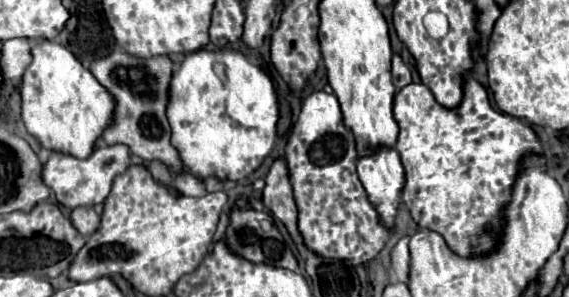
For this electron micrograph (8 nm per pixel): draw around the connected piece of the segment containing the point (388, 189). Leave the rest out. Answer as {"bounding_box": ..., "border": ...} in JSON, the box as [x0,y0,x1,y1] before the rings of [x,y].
{"bounding_box":[357,147,405,227],"border":[[[377,147],[371,155],[357,159],[357,175],[369,193],[371,203],[387,227],[393,227],[399,193],[405,183],[399,153],[393,147]]]}

